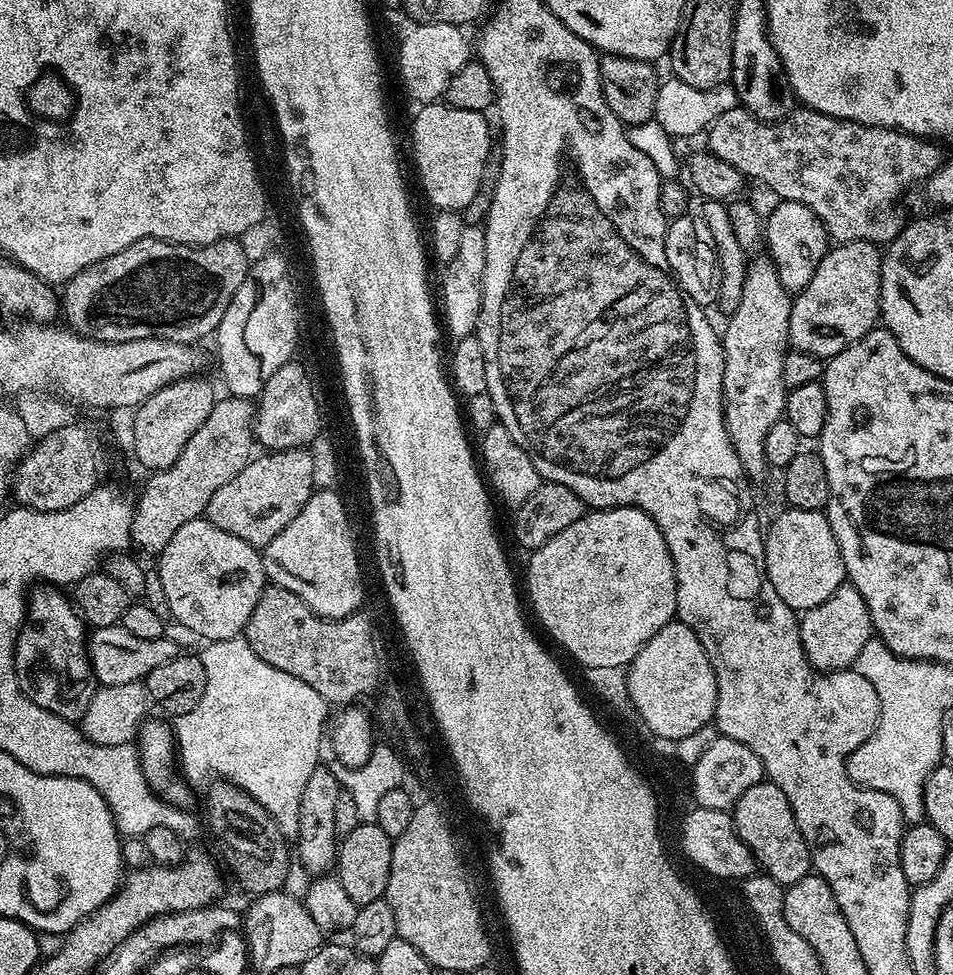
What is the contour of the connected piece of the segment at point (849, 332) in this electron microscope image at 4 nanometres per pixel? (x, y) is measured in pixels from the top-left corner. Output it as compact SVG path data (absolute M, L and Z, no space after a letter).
M869 240L829 247L818 262L810 286L795 293L790 314L788 343L795 351L831 358L846 350L880 320L880 258L882 252Z

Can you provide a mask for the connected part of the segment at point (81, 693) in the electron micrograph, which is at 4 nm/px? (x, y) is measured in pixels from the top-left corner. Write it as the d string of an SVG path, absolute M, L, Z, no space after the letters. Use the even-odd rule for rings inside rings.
M56 586L35 587L26 602L26 619L16 636L16 649L14 650L14 670L20 683L20 689L31 700L38 702L46 710L58 714L58 718L79 722L86 714L86 706L90 706L90 698L98 687L93 674L92 664L88 660L88 637L84 632L86 621L76 611L75 603L70 599L69 593Z

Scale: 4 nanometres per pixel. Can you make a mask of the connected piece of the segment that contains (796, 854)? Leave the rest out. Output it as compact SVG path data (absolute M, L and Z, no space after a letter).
M761 782L750 786L750 790L746 790L742 798L738 798L730 815L732 827L742 838L742 842L746 842L763 875L787 886L813 871L812 855L806 846L806 838L802 830L798 830L798 822L794 818L794 810L786 794L782 794L782 790L778 790L776 784Z

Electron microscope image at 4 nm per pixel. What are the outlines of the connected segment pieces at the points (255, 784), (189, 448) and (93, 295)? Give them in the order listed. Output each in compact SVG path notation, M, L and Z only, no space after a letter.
M237 638L233 640L222 640L205 643L203 645L204 652L199 653L202 666L206 670L206 690L202 690L202 699L199 700L198 706L194 706L194 710L190 710L186 714L175 717L174 735L176 737L176 751L178 760L183 765L182 772L185 777L193 785L200 784L208 779L212 773L218 775L221 779L228 779L229 783L238 785L240 789L246 790L266 811L278 822L279 829L282 830L284 836L294 838L298 830L298 806L300 806L300 794L312 774L318 757L316 751L320 748L320 727L324 724L324 708L326 702L318 694L318 690L306 686L306 682L302 682L302 678L294 678L294 674L286 674L286 670L274 670L274 666L270 666L270 662L262 662L262 658L258 658L258 654L254 654L254 650L250 650L247 640Z
M231 394L225 397L225 400L224 397L217 399L206 422L194 430L194 438L190 438L182 454L178 454L178 462L166 470L151 473L140 497L134 500L132 542L137 549L140 547L142 551L149 552L152 558L160 555L180 526L203 517L214 493L221 486L226 486L226 482L230 482L230 478L234 478L234 474L238 474L238 470L242 470L253 459L253 401Z
M142 238L126 250L118 250L118 254L110 254L110 258L102 258L102 262L94 262L94 266L86 266L74 278L70 278L68 283L62 288L62 316L68 319L67 327L73 332L79 332L81 336L86 336L90 340L101 340L102 342L134 342L138 338L158 338L159 340L169 340L179 344L196 344L203 336L211 337L216 331L218 322L222 322L222 314L226 314L226 306L230 306L230 298L238 294L238 286L246 282L250 259L244 253L244 248L240 245L239 239L219 240L213 244L202 244L193 246L191 244L171 244L165 240L155 240L154 238Z

